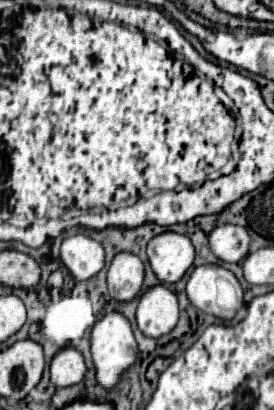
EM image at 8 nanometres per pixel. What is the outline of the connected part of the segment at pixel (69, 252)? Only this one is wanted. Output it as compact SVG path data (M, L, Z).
M73 234L61 244L61 260L75 280L87 280L105 266L105 250L85 234Z

